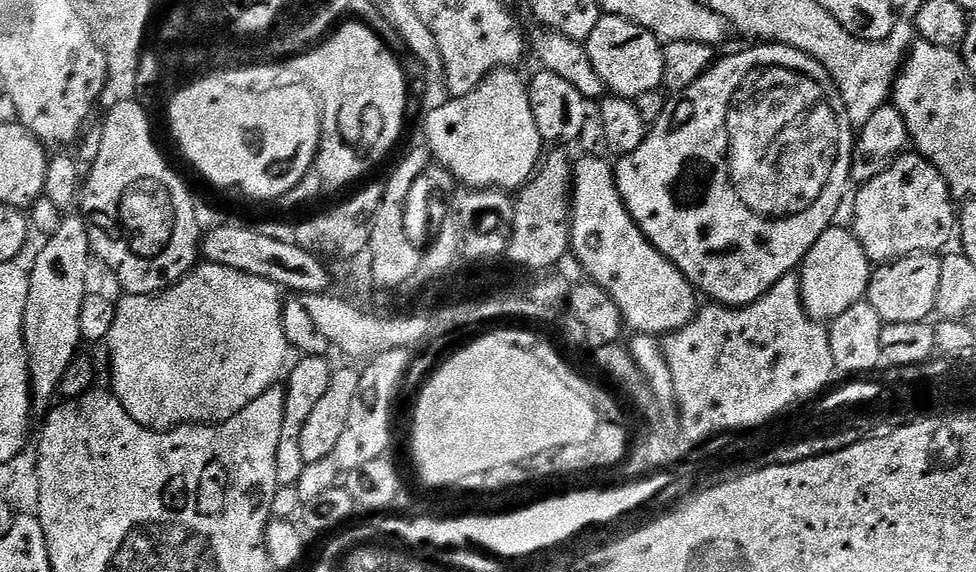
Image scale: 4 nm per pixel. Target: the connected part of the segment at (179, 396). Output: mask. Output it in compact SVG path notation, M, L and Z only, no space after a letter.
M207 262L201 263L179 284L159 294L153 296L125 295L115 305L112 328L106 339L108 360L112 363L111 395L115 396L117 403L128 413L128 417L135 424L141 424L143 428L167 430L175 428L177 425L214 425L217 422L228 420L231 416L242 411L250 402L254 402L269 387L275 385L285 371L284 348L286 349L286 341L281 320L282 299L280 300L280 295L282 295L281 289L270 281L260 277L247 276L246 273L236 272L234 269L223 268L220 265Z

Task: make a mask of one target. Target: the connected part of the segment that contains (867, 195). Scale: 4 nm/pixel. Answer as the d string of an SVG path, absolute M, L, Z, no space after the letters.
M901 155L885 172L875 173L872 181L863 185L856 196L855 243L869 261L880 266L920 252L939 253L939 248L947 246L948 239L951 236L953 239L958 228L948 184L923 156L911 155Z

